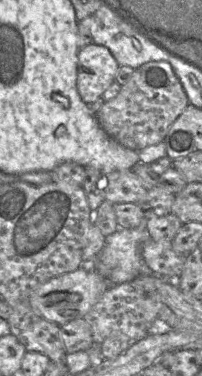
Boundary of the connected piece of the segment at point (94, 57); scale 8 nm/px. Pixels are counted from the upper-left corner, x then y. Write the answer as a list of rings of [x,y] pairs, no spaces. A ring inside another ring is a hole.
[[[97,44],[82,46],[78,52],[77,90],[83,103],[90,105],[115,82],[119,65],[110,51]]]

